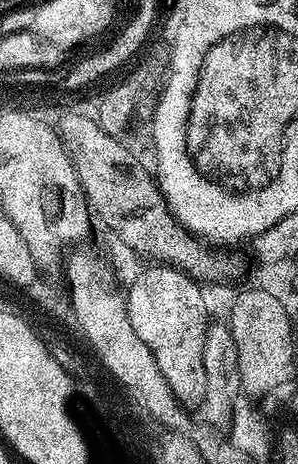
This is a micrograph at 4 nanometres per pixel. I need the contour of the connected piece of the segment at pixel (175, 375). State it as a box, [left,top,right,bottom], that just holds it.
[126,265,210,408]

